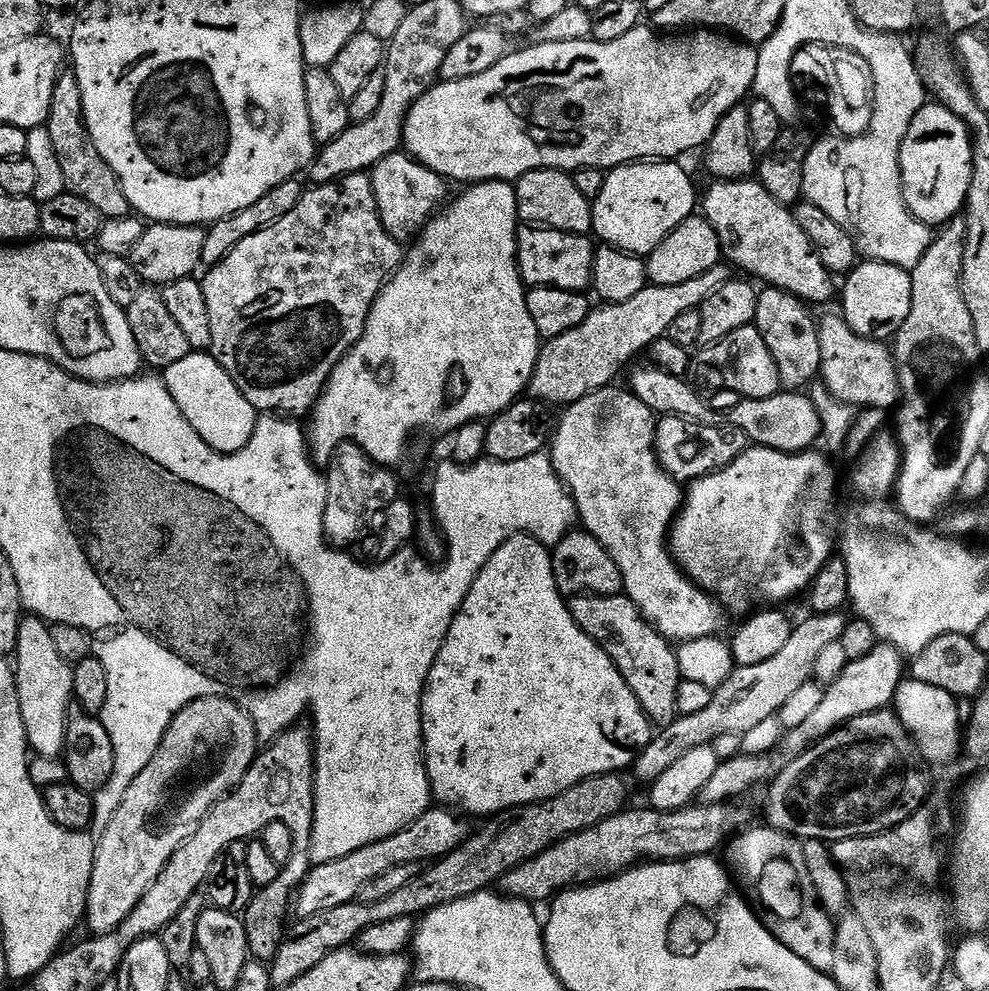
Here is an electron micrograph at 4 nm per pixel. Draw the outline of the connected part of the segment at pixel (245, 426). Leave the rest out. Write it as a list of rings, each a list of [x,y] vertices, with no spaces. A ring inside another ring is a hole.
[[[194,350],[182,362],[163,369],[162,379],[178,410],[194,426],[200,435],[215,452],[240,452],[250,442],[256,429],[258,413],[256,407],[244,397],[242,390],[226,374],[223,366],[204,350]]]

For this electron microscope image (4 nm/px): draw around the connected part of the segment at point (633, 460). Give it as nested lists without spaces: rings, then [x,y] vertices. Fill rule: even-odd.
[[[616,387],[586,394],[586,398],[563,409],[564,417],[558,420],[550,440],[554,470],[576,503],[576,515],[583,531],[598,538],[606,554],[614,558],[622,574],[623,595],[638,606],[645,622],[669,642],[716,636],[720,628],[721,605],[681,572],[670,551],[670,529],[680,510],[682,488],[665,474],[656,457],[657,413],[651,412],[646,402],[639,400],[627,387]]]

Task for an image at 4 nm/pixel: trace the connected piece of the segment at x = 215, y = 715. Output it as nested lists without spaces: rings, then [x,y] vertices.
[[[207,696],[190,702],[172,717],[154,758],[150,758],[146,770],[142,770],[142,774],[130,782],[130,790],[126,790],[122,806],[114,810],[114,818],[110,818],[110,822],[99,833],[86,909],[89,933],[114,932],[120,927],[130,910],[142,902],[142,894],[146,894],[158,874],[162,874],[166,862],[170,862],[173,854],[194,833],[201,831],[209,810],[239,786],[256,761],[257,751],[258,737],[254,722],[234,701],[224,696]]]

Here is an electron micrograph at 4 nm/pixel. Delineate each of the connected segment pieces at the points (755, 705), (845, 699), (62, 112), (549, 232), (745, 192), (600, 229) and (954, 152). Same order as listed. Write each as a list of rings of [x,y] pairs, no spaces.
[[[838,612],[825,616],[812,614],[809,617],[809,620],[793,627],[790,642],[786,642],[786,646],[779,654],[774,654],[774,658],[758,662],[758,666],[736,668],[729,674],[726,682],[722,682],[713,691],[710,706],[704,707],[698,714],[677,716],[670,726],[659,729],[652,741],[636,757],[634,773],[636,772],[637,778],[645,780],[645,785],[650,786],[655,780],[662,778],[662,774],[666,774],[666,770],[670,770],[670,766],[674,766],[674,762],[682,758],[682,754],[690,754],[690,750],[698,750],[698,746],[715,745],[716,740],[723,736],[744,736],[746,730],[766,722],[766,718],[776,716],[780,708],[786,706],[786,701],[803,684],[813,679],[818,654],[826,646],[839,641],[846,623],[845,617]]]
[[[877,643],[876,648],[870,650],[870,654],[866,654],[866,658],[849,660],[842,672],[838,674],[837,680],[824,688],[822,703],[814,709],[814,714],[810,714],[810,718],[806,718],[802,726],[791,729],[783,737],[782,752],[785,752],[785,757],[800,756],[819,740],[825,740],[830,733],[844,724],[849,724],[851,720],[862,714],[887,709],[895,701],[896,691],[905,676],[905,661],[891,644]]]
[[[61,71],[54,86],[54,98],[50,102],[46,127],[50,134],[50,142],[54,142],[54,154],[58,154],[58,163],[62,166],[63,176],[66,177],[67,191],[82,198],[82,202],[90,202],[90,206],[94,206],[94,210],[98,210],[101,217],[122,218],[129,215],[128,199],[119,178],[114,174],[114,170],[110,170],[106,158],[98,154],[94,138],[90,138],[90,130],[84,121],[82,86],[78,86],[75,71]]]
[[[524,226],[516,234],[516,264],[520,268],[520,276],[525,285],[537,288],[561,288],[571,292],[584,292],[592,283],[594,258],[597,245],[591,244],[588,236],[575,236],[569,232],[559,232],[553,228],[539,226]]]
[[[759,179],[717,180],[711,186],[702,196],[702,214],[714,226],[723,259],[733,269],[741,268],[749,272],[744,273],[749,277],[765,280],[767,287],[786,290],[812,306],[826,303],[835,292],[837,295],[837,281],[819,260],[810,238],[802,232],[793,213],[770,198]]]
[[[676,162],[622,164],[605,175],[602,194],[592,205],[592,226],[605,245],[646,258],[698,208],[698,192]]]
[[[925,103],[924,108],[914,114],[914,122],[910,122],[910,130],[900,147],[900,181],[906,206],[923,224],[943,226],[961,215],[968,198],[971,177],[972,136],[968,133],[967,126],[940,104]]]

